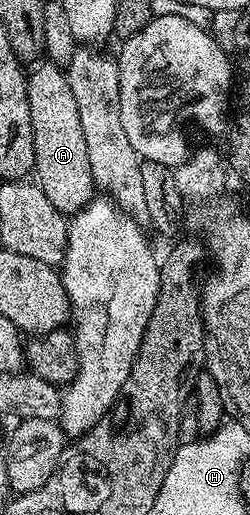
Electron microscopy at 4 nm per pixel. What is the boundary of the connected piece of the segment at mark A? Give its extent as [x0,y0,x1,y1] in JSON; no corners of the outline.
[26,63,97,215]

